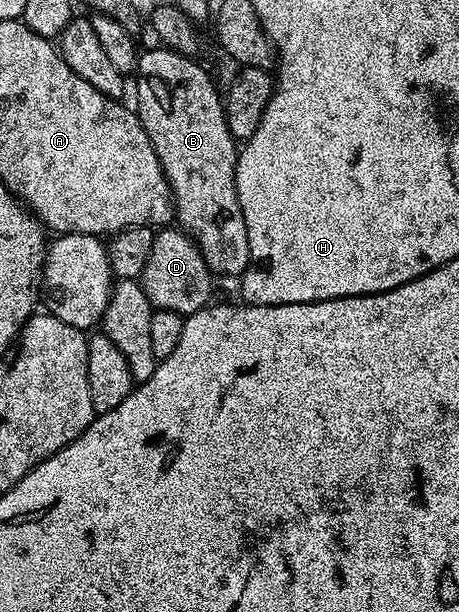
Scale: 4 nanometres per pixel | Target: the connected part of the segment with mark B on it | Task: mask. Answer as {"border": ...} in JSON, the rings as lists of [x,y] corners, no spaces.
{"border":[[[155,48],[156,50],[148,50],[139,55],[136,59],[136,68],[134,71],[134,79],[136,78],[136,103],[134,109],[136,115],[140,119],[142,128],[146,132],[146,136],[152,142],[154,152],[160,161],[162,172],[166,176],[168,186],[172,189],[172,200],[174,203],[174,218],[178,223],[179,229],[183,230],[196,247],[202,252],[202,256],[208,261],[208,266],[213,272],[213,275],[220,276],[225,274],[226,277],[235,279],[237,276],[243,275],[244,269],[247,268],[250,262],[250,240],[246,236],[246,220],[242,216],[242,208],[238,204],[238,192],[236,191],[236,155],[238,153],[237,139],[233,138],[228,121],[224,115],[226,109],[225,99],[216,91],[216,86],[212,83],[212,78],[199,66],[199,61],[196,58],[188,58],[184,54],[180,54],[177,50],[167,48]]]}

